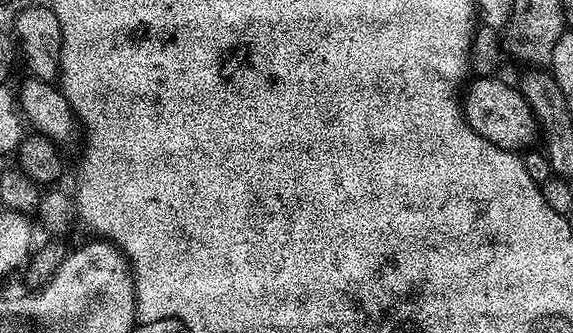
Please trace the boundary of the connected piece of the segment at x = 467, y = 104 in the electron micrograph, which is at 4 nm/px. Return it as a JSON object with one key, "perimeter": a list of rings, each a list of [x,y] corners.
{"perimeter":[[[498,75],[480,76],[472,79],[472,84],[470,81],[466,85],[461,96],[463,117],[474,132],[481,134],[481,138],[493,142],[498,148],[513,153],[530,149],[537,140],[535,115],[531,112],[527,99],[520,94],[518,87],[514,83],[506,84],[499,79]]]}

